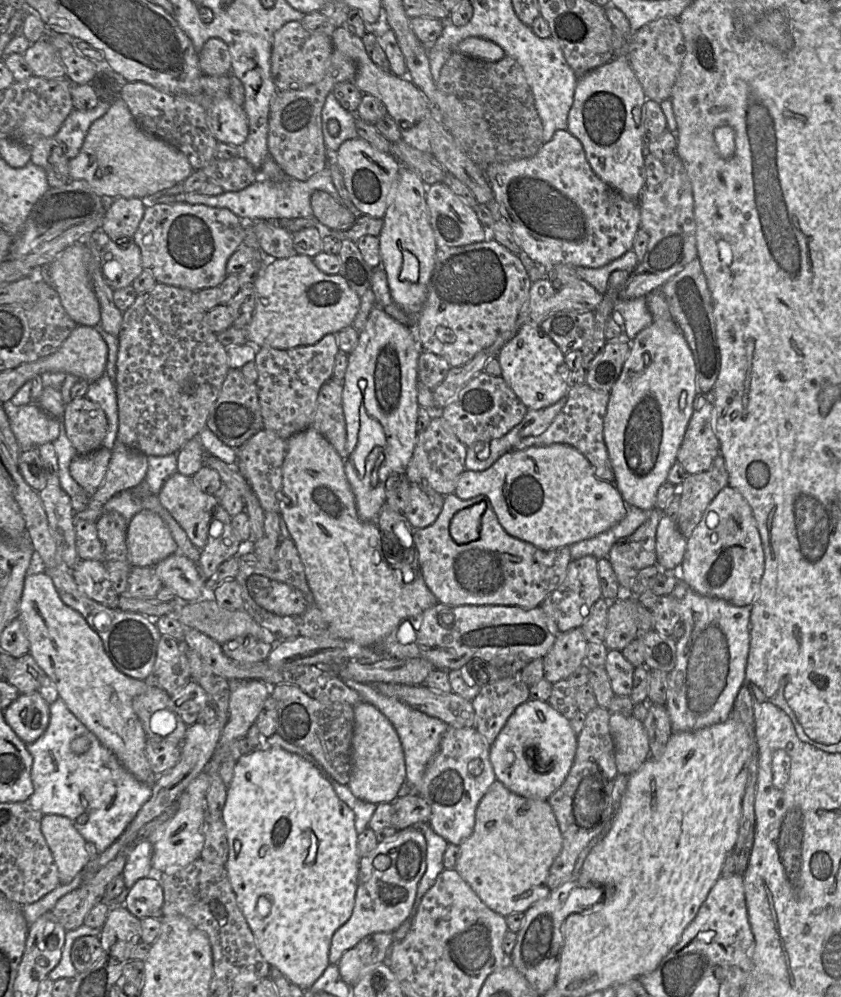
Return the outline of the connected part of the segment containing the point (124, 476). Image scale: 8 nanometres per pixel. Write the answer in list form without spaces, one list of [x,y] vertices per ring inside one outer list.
[[[116,439],[105,479],[90,496],[87,508],[75,512],[75,521],[83,519],[96,522],[105,503],[121,491],[137,488],[144,482],[147,471],[147,456],[128,448]]]

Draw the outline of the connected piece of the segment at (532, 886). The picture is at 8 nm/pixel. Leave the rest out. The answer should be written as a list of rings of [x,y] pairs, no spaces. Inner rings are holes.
[[[495,780],[479,801],[474,818],[473,833],[459,845],[459,858],[454,869],[491,910],[504,917],[525,913],[551,892],[547,876],[562,847],[562,836],[550,804],[547,800],[519,796]]]

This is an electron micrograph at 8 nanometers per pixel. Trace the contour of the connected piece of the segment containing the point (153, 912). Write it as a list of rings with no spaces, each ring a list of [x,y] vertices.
[[[142,878],[131,888],[125,907],[140,920],[146,917],[163,917],[164,889],[161,880]]]

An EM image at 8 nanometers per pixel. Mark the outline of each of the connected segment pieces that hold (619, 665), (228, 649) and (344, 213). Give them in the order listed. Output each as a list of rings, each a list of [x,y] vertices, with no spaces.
[[[608,650],[604,667],[614,694],[616,696],[629,696],[633,688],[635,667],[619,650]]]
[[[251,635],[234,637],[222,644],[223,653],[239,663],[254,663],[265,660],[273,645]]]
[[[316,190],[310,197],[313,215],[329,229],[345,229],[356,220],[354,214],[338,203],[329,193]]]

